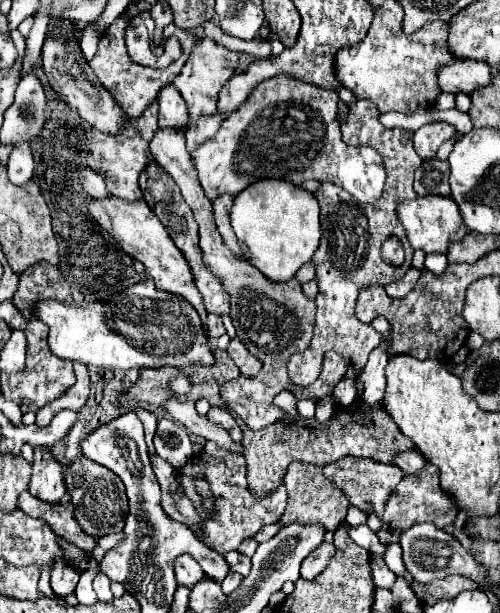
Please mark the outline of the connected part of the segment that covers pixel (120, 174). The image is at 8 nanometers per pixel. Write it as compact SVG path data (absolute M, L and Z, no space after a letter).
M156 103L148 107L148 113L142 113L138 119L130 119L126 123L126 129L120 135L104 135L96 129L92 129L92 139L86 145L86 151L90 151L90 157L86 159L86 165L100 173L108 185L108 191L114 197L120 197L124 201L138 201L142 199L142 191L138 187L138 177L146 163L150 161L150 149L148 143L154 137L154 131L158 129L158 119L156 119Z

